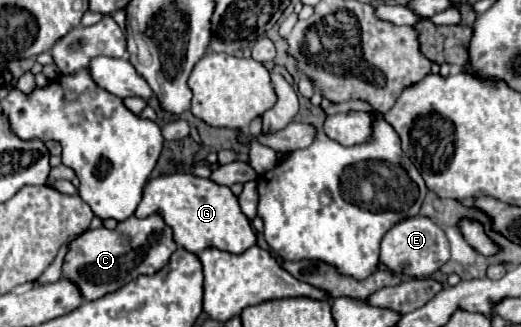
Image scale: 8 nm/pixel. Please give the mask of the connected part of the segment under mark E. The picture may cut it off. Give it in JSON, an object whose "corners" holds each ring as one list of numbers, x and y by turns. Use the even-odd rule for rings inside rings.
{"corners":[[411,217,395,223,387,235,381,239,381,263,391,267,393,273,397,275,407,275,407,277,429,277,433,275,443,263,449,261,449,241,443,233,441,227,437,227,429,217]]}

